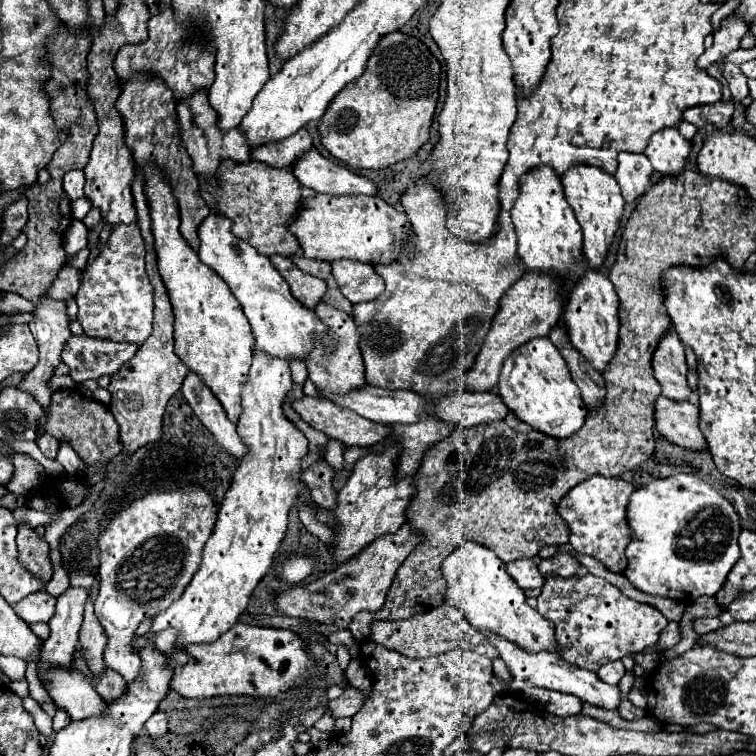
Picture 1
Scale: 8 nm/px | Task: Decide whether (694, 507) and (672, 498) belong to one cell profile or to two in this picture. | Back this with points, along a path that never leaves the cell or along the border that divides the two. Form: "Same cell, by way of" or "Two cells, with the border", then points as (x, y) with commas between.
Same cell, by way of (683, 501)

